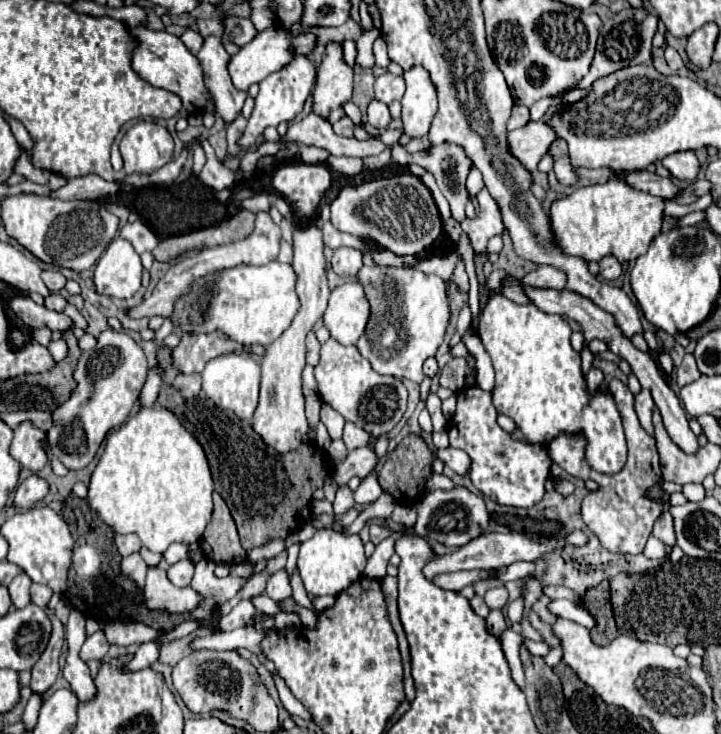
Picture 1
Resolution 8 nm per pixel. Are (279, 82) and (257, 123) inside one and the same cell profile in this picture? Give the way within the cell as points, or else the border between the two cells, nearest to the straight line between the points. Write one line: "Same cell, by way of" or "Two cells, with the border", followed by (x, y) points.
Same cell, by way of (267, 120)

